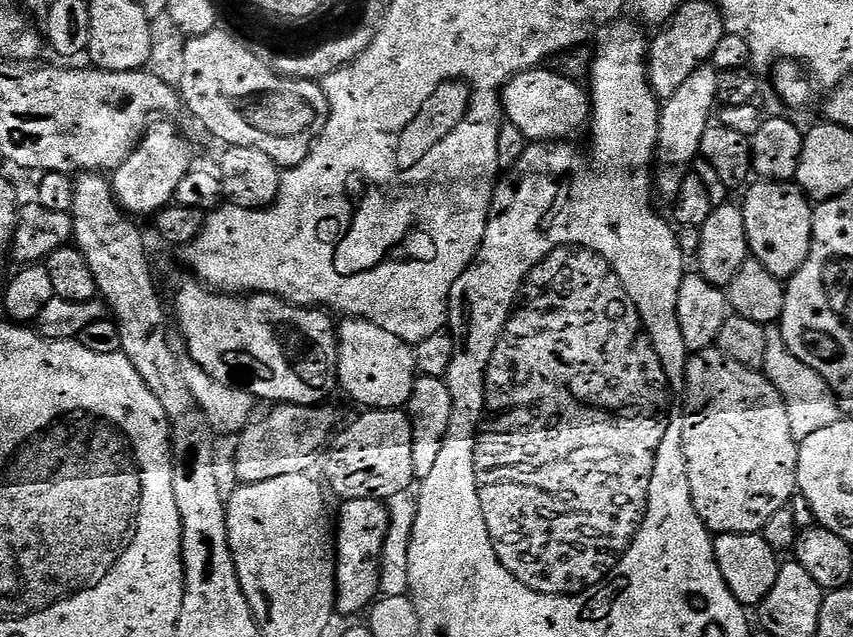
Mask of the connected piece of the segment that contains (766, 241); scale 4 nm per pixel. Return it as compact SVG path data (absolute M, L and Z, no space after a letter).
M760 178L755 182L747 185L748 193L742 199L748 251L770 274L791 278L810 250L813 205L795 182L781 182L776 178Z

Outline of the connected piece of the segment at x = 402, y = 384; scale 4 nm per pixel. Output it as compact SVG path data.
M367 318L344 319L338 324L338 384L368 410L407 405L418 375L413 345Z

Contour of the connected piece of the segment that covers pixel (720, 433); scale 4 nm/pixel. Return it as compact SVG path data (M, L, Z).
M719 347L701 348L693 351L688 357L688 370L686 373L686 389L688 397L684 400L684 408L688 413L684 416L684 429L678 432L678 439L684 444L686 454L686 466L688 467L688 477L690 478L690 494L694 502L694 510L698 510L698 518L708 527L708 531L713 534L723 534L725 532L750 532L759 533L770 522L770 517L782 510L797 495L796 471L798 470L798 436L792 433L792 423L794 417L790 411L790 405L784 399L784 393L777 388L771 379L763 376L763 371L748 368L742 362L733 360L727 352Z

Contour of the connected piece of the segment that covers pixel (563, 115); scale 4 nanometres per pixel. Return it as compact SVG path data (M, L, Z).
M537 66L526 68L517 72L515 76L508 79L502 89L502 112L506 120L514 123L524 132L527 139L532 142L548 142L553 138L564 138L567 132L572 132L580 123L585 123L586 113L590 108L590 96L580 84L575 84L568 76L560 72L551 72L548 66Z

